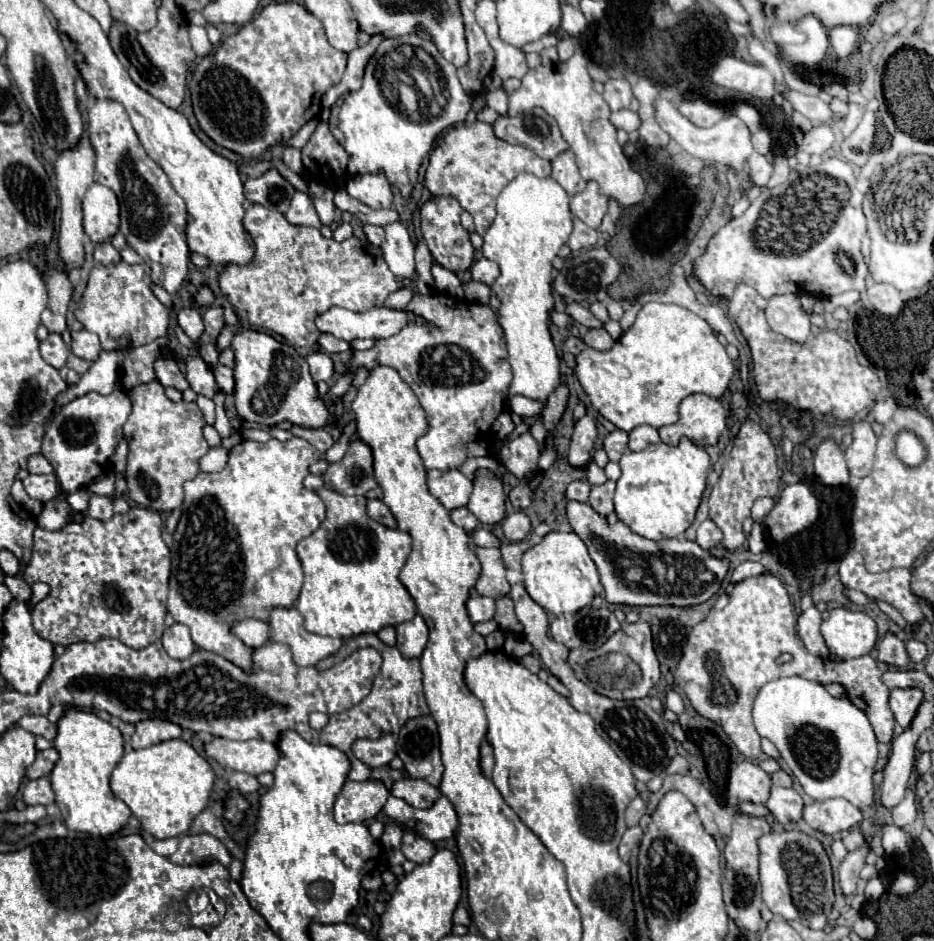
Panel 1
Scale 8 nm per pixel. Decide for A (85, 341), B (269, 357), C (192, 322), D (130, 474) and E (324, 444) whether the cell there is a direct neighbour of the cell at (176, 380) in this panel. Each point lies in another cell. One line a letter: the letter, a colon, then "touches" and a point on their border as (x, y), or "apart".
A: apart
B: apart
C: apart
D: touches (160, 383)
E: apart

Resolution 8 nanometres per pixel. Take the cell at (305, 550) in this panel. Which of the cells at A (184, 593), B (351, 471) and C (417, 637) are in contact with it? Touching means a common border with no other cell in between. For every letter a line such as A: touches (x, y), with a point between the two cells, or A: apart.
A: touches (304, 538)
B: touches (342, 494)
C: touches (407, 620)

